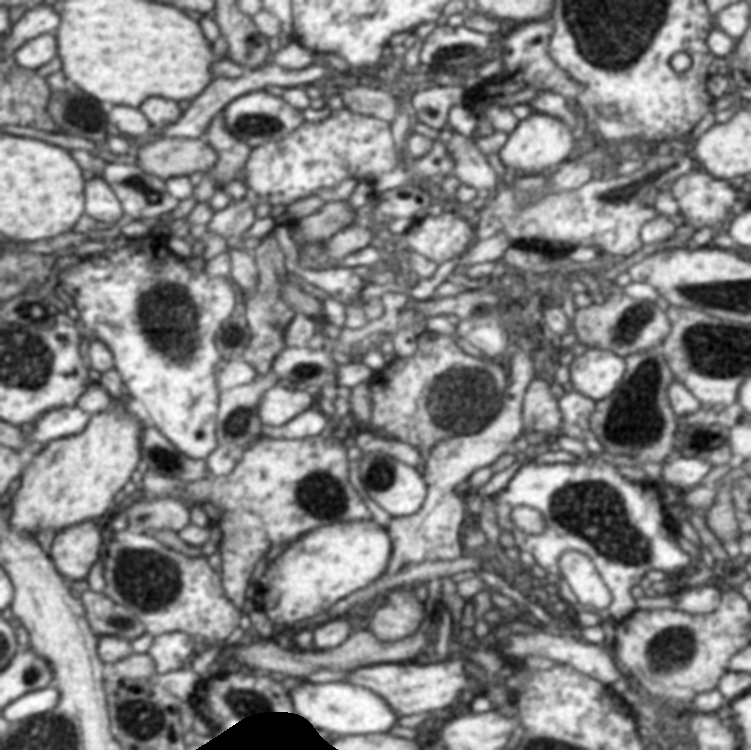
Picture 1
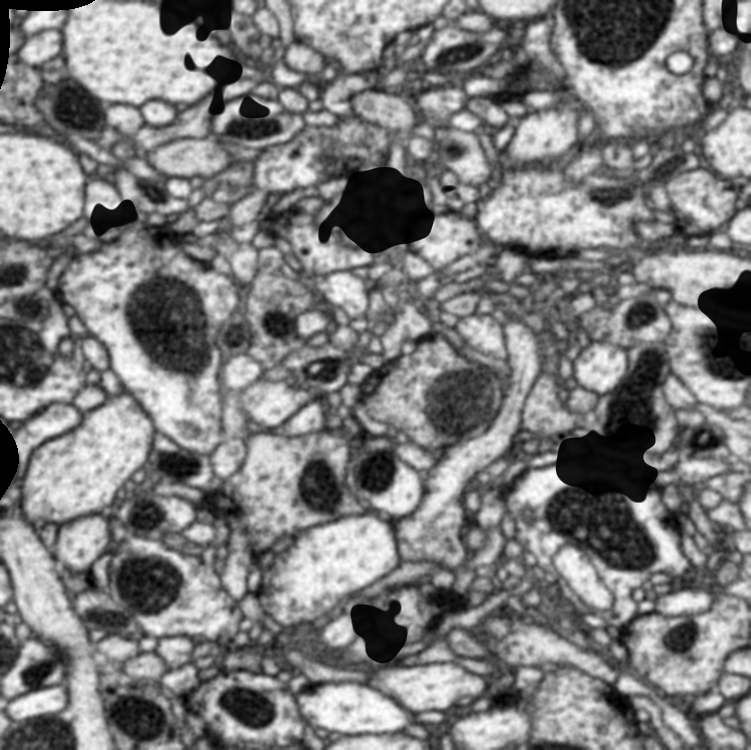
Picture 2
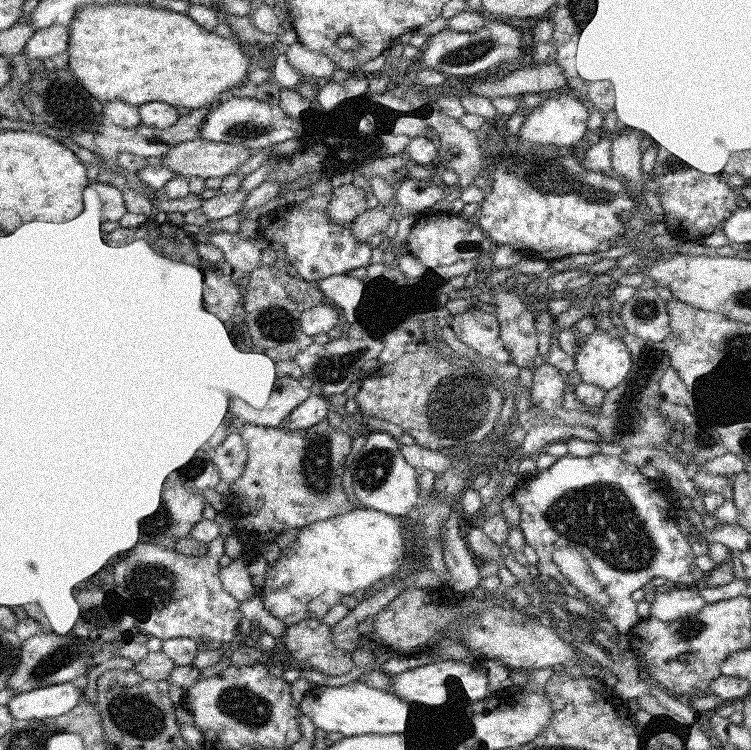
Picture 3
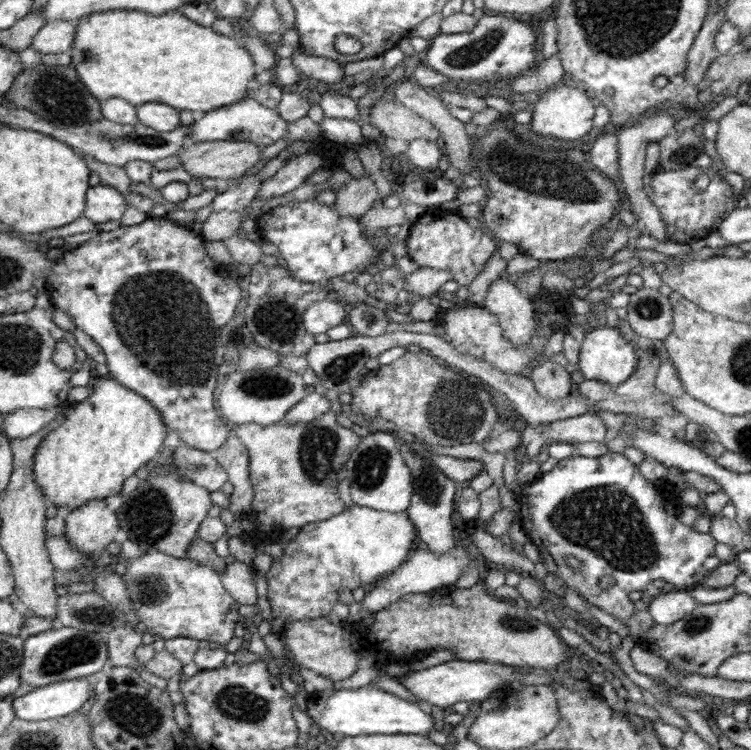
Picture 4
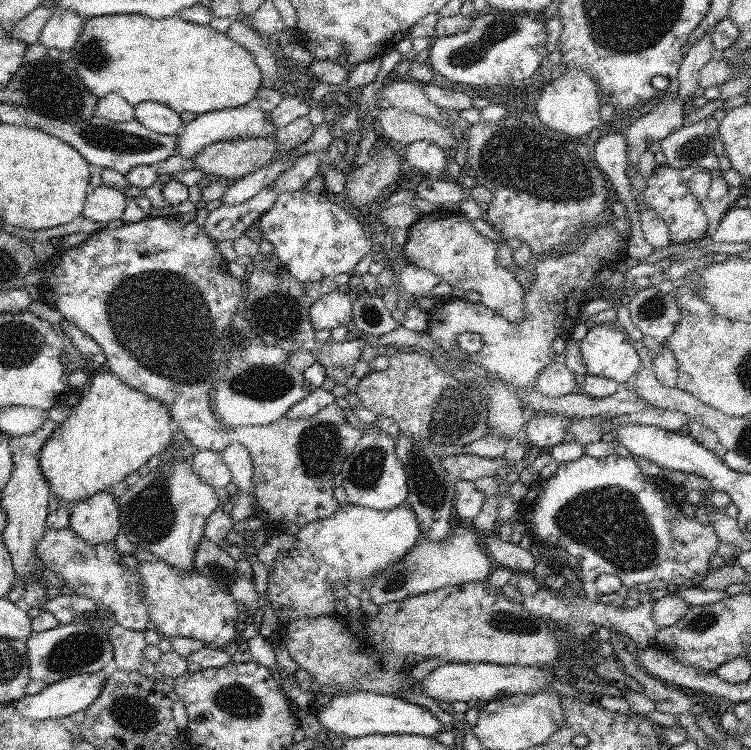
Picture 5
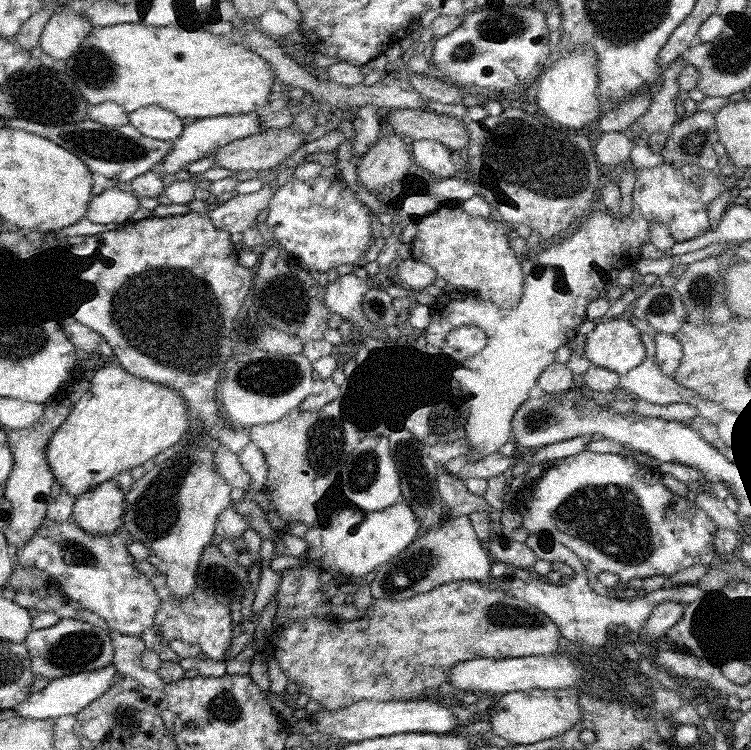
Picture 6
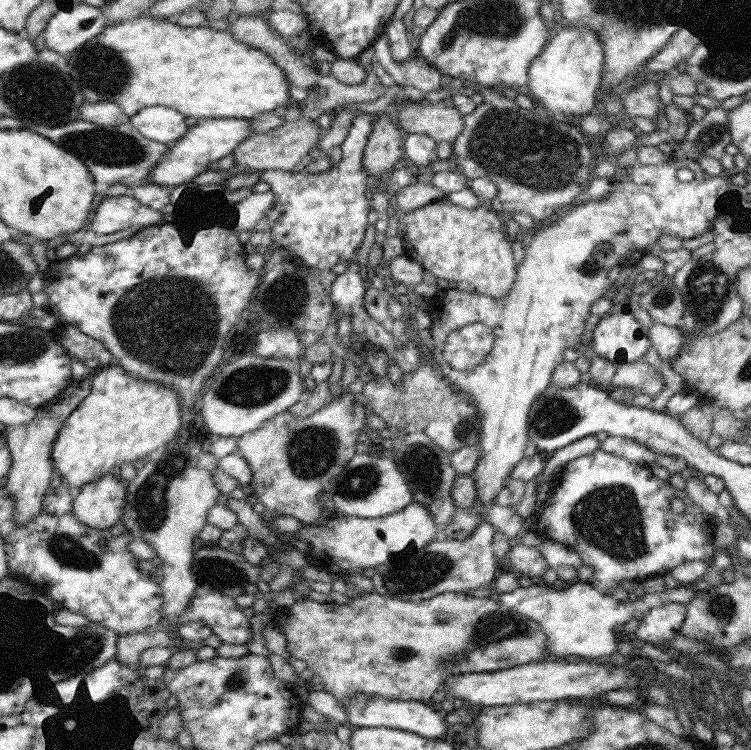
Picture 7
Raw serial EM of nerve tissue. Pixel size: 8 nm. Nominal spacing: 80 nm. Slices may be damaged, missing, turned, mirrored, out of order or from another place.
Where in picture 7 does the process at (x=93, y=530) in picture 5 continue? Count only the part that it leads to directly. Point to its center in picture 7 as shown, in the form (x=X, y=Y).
(x=101, y=504)

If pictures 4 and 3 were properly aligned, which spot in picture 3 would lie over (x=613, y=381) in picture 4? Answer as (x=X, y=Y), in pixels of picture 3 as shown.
(x=613, y=381)

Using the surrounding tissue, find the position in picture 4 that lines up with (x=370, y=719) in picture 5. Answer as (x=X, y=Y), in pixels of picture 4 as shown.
(x=370, y=719)

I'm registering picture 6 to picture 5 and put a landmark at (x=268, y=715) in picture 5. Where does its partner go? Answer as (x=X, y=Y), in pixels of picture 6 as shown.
(x=257, y=726)

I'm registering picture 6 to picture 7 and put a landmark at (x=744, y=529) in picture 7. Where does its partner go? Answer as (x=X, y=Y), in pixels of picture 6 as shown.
(x=750, y=534)

